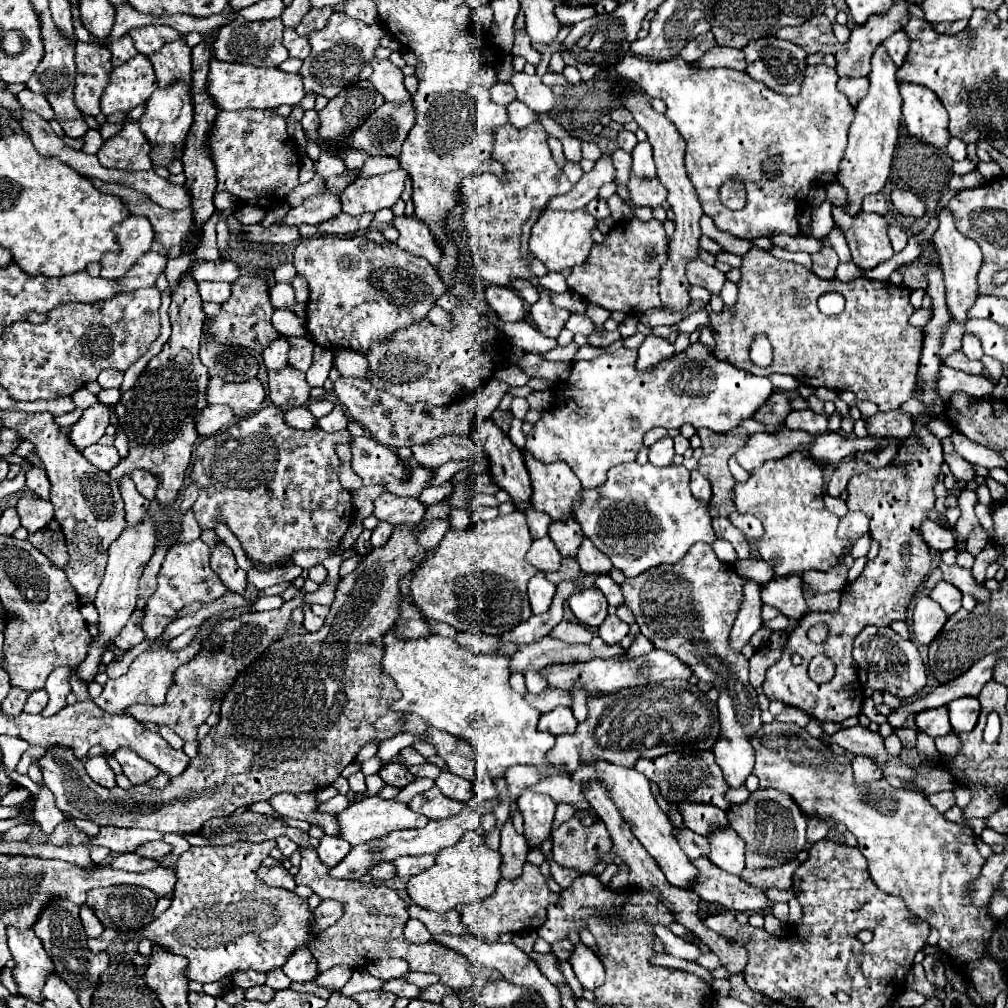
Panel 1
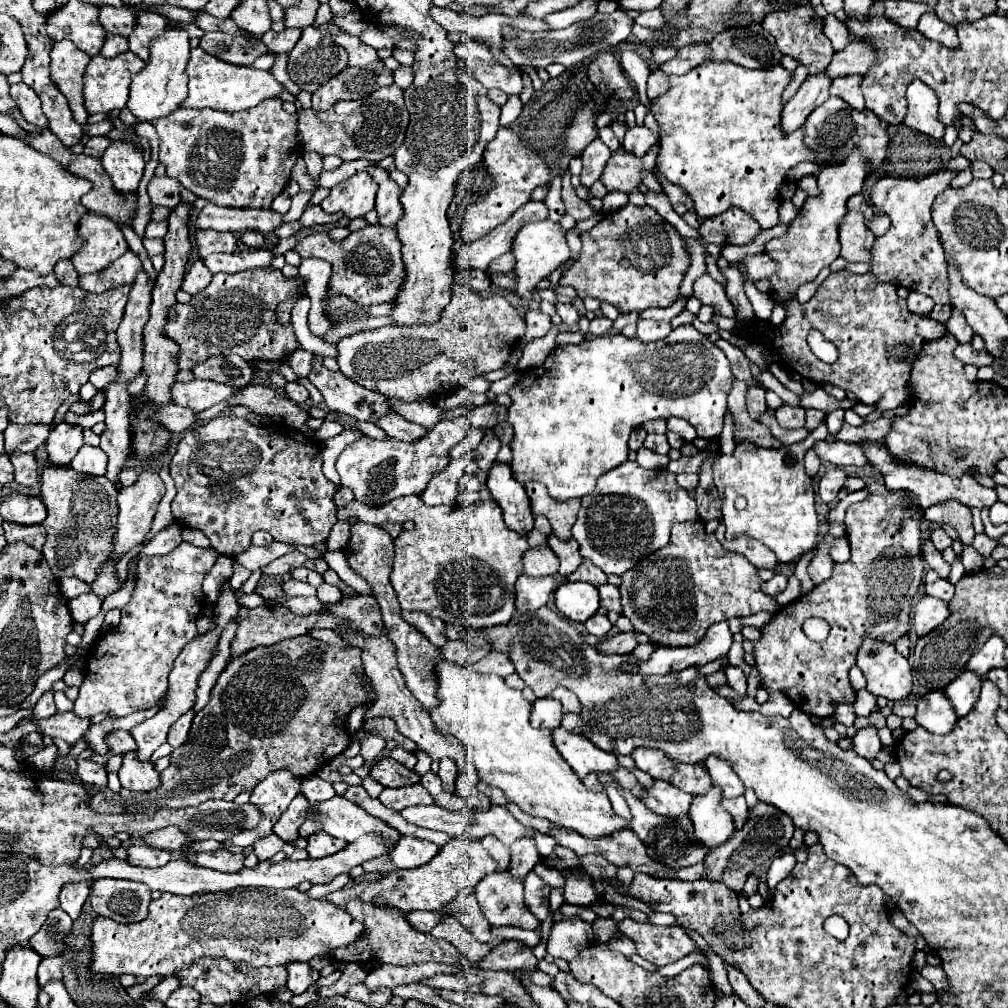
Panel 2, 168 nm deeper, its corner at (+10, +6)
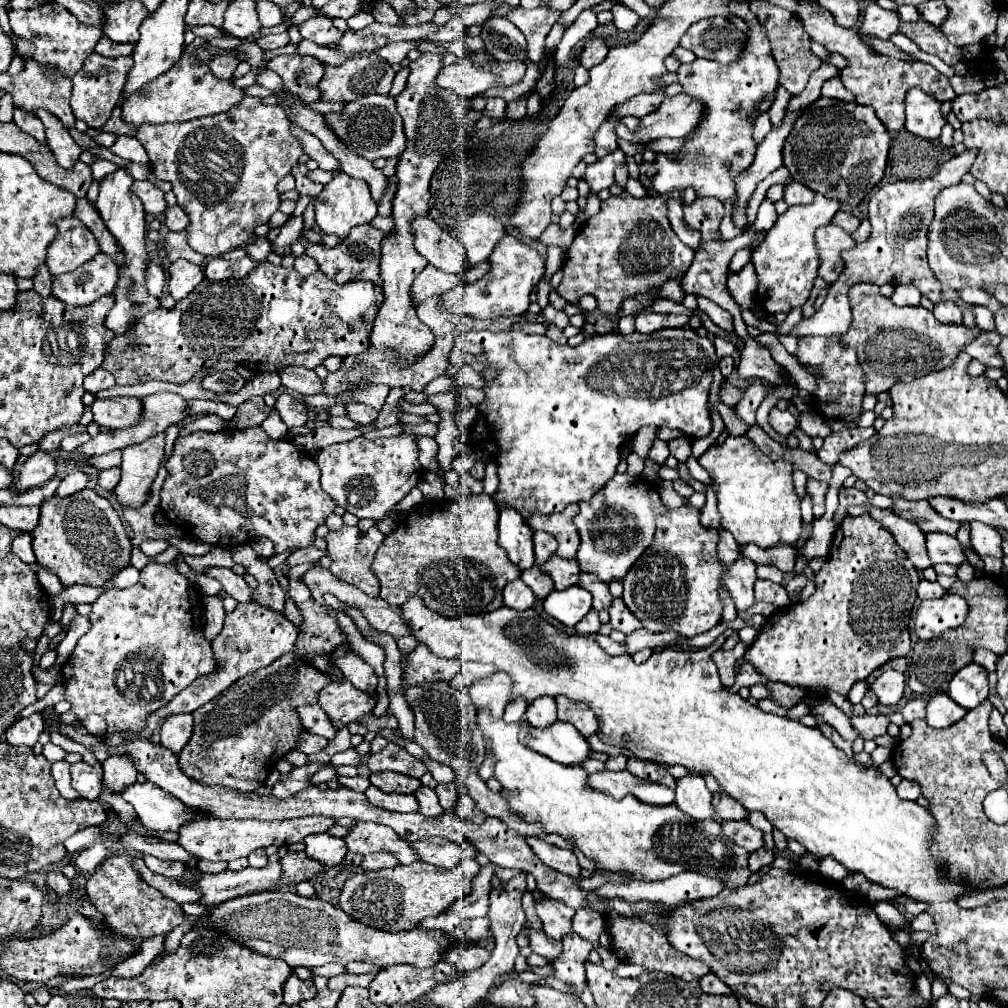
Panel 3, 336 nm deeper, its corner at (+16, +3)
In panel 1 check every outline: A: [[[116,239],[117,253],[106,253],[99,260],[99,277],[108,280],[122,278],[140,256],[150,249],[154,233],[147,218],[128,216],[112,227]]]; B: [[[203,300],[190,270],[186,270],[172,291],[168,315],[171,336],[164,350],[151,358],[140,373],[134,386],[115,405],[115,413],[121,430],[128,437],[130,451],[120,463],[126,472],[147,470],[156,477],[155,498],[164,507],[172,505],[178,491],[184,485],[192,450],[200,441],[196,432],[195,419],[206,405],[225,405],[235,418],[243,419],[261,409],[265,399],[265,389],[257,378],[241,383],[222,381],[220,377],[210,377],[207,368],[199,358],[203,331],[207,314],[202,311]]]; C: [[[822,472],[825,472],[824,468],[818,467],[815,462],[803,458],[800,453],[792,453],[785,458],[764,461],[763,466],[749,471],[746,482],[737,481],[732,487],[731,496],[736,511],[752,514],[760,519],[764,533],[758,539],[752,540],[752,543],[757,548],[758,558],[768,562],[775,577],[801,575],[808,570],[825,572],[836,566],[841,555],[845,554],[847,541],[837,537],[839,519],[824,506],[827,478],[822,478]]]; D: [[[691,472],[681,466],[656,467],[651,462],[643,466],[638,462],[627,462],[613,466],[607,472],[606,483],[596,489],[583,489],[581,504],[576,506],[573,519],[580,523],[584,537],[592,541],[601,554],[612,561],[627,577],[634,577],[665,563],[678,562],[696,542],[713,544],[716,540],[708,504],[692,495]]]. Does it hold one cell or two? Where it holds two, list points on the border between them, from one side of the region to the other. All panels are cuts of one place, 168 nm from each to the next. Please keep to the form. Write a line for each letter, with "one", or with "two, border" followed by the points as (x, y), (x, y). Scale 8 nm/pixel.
A: one
B: two, border (210, 377), (204, 388), (204, 400), (207, 404)
C: one
D: one

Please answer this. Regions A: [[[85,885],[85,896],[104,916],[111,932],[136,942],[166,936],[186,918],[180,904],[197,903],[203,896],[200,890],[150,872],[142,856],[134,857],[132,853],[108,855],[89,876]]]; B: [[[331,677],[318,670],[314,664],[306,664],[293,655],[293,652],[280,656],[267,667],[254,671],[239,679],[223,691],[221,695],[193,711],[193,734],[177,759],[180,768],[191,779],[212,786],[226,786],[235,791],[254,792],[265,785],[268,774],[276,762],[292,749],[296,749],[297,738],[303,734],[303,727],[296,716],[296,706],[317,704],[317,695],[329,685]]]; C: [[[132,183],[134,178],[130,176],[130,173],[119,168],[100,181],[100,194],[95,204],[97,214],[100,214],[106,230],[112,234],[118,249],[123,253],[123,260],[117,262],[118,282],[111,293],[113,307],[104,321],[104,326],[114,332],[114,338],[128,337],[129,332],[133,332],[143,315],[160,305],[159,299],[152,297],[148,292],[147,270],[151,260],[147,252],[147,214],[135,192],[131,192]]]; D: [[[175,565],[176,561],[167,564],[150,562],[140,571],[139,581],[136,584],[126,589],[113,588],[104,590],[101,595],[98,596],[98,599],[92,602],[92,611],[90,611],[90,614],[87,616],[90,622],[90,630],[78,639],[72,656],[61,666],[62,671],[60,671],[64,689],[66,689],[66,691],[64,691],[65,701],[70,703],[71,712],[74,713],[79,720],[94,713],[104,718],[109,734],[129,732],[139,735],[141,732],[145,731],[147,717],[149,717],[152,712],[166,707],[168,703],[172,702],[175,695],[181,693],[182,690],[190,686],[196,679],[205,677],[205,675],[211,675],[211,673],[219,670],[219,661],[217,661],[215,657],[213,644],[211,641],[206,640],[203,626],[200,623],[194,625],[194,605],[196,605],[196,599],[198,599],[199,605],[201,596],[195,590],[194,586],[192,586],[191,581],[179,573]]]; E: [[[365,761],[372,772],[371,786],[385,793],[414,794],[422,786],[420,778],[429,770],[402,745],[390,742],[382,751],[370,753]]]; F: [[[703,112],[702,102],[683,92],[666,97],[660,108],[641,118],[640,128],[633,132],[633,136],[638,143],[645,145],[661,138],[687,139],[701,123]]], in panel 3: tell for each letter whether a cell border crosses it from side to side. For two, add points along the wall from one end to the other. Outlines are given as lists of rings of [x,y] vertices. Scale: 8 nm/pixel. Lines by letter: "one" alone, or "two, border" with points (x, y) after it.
A: two, border (134, 857), (133, 866), (138, 873), (148, 883), (179, 904)
B: one
C: one
D: one
E: two, border (372, 772), (390, 770), (419, 779)
F: one

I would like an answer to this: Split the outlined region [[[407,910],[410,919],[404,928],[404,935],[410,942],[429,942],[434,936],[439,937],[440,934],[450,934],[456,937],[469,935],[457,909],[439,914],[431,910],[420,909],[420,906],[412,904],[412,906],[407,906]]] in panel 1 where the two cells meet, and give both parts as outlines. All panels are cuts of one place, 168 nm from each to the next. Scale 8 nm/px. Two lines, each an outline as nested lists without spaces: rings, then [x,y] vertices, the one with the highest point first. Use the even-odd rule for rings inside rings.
[[[412,904],[412,906],[407,906],[407,910],[410,918],[424,923],[429,934],[435,937],[439,937],[440,934],[450,934],[456,937],[469,935],[469,931],[461,921],[457,909],[448,910],[448,913],[445,914],[439,914],[431,910],[420,909],[420,906]]]
[[[410,918],[407,921],[406,927],[404,928],[404,935],[408,941],[414,943],[429,942],[434,937],[432,934],[429,934],[424,923],[414,918]]]

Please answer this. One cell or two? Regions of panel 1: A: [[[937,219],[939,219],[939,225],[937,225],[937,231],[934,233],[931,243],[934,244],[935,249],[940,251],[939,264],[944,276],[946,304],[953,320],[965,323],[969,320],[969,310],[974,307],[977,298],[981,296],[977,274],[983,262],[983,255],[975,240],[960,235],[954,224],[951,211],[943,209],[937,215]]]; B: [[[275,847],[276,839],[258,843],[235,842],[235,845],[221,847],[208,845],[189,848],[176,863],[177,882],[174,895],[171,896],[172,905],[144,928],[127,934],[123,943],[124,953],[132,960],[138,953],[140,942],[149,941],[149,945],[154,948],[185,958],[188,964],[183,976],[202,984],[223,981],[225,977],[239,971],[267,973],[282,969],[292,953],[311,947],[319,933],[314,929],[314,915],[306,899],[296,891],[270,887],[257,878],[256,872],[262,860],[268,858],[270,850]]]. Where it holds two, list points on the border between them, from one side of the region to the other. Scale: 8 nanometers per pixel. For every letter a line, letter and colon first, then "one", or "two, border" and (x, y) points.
A: one
B: one

